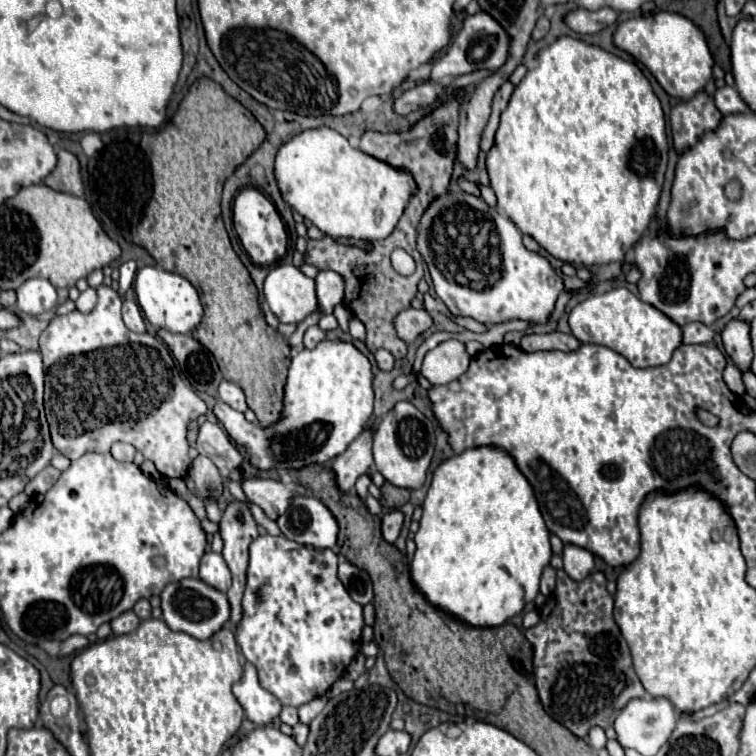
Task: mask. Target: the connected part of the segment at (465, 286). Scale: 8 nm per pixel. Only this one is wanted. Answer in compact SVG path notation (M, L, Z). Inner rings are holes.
M449 189L429 205L419 223L417 249L427 261L435 293L447 309L485 325L515 319L545 325L559 293L565 291L563 279L547 257L523 245L521 231L507 215L459 189Z

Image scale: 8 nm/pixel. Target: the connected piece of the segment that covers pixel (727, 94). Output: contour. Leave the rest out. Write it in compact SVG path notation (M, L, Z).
M735 87L717 89L717 93L715 93L715 105L717 105L717 109L719 109L723 115L749 111L749 107L745 105L745 101L741 99L741 95L737 93Z

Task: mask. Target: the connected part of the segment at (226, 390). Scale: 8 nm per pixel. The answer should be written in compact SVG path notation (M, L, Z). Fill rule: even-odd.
M223 381L219 385L219 399L225 401L227 405L231 405L233 409L245 413L247 411L247 401L245 401L245 393L241 391L241 387L237 387L231 381Z

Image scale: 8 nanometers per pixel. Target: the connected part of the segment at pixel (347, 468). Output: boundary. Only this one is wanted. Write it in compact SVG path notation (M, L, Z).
M367 425L361 431L361 435L353 441L353 445L349 445L349 449L345 453L337 455L329 463L329 467L337 475L337 483L343 491L351 491L355 481L373 467L373 451L371 451L373 433L375 433L373 427Z

